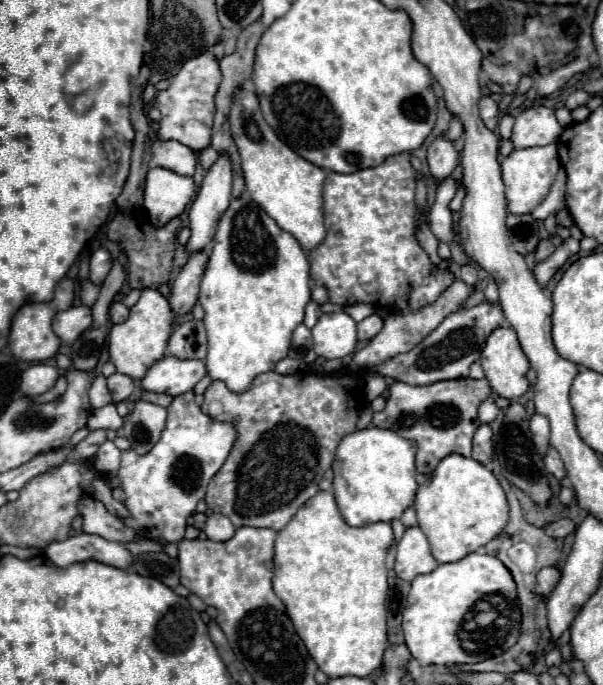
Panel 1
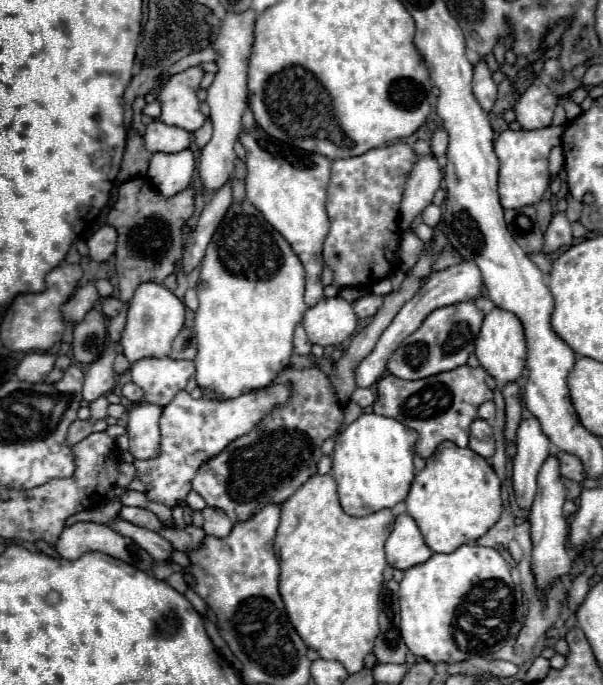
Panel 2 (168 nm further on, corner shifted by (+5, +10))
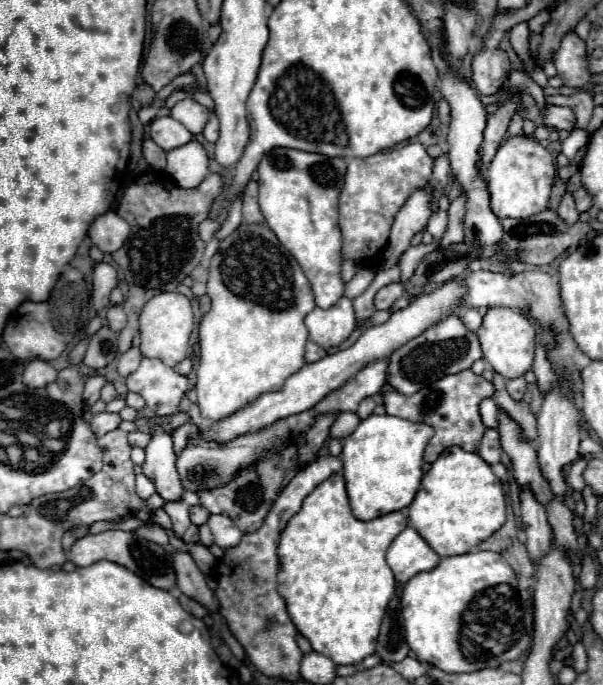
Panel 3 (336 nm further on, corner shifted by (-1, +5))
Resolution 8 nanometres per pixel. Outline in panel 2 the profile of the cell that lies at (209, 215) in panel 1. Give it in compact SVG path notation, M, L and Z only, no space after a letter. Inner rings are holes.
M245 10L245 14L225 14L221 20L221 34L217 34L217 40L213 42L213 50L217 52L217 72L215 80L207 88L207 104L211 108L211 120L213 120L213 138L207 142L207 146L201 150L199 158L199 176L203 182L205 192L219 190L229 176L233 174L235 166L235 140L241 134L241 116L247 108L247 68L249 68L249 56L253 46L253 26L255 26L257 12Z

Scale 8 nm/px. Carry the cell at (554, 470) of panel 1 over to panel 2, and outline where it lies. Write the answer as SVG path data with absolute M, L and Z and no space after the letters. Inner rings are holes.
M555 452L561 460L561 476L563 478L569 478L569 480L575 480L575 482L583 482L585 480L585 474L583 474L583 464L577 456L573 454L567 454L567 452Z

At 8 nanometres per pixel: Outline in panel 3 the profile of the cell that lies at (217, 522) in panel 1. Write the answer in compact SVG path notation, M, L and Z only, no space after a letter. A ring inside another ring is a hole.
M211 515L207 525L215 537L215 545L219 545L223 549L235 547L243 537L239 527L227 515Z

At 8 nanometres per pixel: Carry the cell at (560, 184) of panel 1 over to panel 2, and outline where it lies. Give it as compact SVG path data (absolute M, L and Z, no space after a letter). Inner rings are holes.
M555 146L555 148L551 150L551 156L549 156L549 170L551 170L551 174L559 174L563 162L565 162L563 150L561 150L561 146Z

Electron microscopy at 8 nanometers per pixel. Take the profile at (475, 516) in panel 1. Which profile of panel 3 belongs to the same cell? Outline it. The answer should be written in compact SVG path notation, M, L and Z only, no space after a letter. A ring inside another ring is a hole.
M451 447L425 473L421 491L409 505L409 525L419 531L439 557L463 555L505 523L505 509L503 485L491 467L476 452Z

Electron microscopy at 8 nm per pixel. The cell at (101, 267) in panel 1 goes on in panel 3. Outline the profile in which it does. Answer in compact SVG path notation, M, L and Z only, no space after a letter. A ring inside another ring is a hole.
M107 211L105 215L97 217L89 229L91 241L103 253L115 253L129 235L127 221L121 219L115 211Z

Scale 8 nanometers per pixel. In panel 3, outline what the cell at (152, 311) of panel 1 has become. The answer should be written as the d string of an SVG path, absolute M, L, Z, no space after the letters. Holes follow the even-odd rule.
M167 293L167 295L155 295L151 297L141 315L139 315L139 337L141 337L141 355L143 357L155 357L167 363L169 367L175 367L181 359L187 357L189 349L189 337L195 327L195 315L191 309L191 301L181 293Z

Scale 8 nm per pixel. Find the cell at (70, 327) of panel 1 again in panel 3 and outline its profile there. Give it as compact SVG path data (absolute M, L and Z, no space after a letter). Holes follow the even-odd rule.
M97 263L93 271L91 301L95 311L103 311L109 305L109 293L117 287L117 273L109 263Z

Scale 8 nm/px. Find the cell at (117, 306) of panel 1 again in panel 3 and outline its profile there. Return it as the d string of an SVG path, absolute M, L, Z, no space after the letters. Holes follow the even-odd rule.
M111 305L111 307L107 309L105 317L107 317L107 323L109 323L109 327L111 327L113 331L121 331L121 329L125 327L127 317L125 317L125 311L123 311L121 305Z

